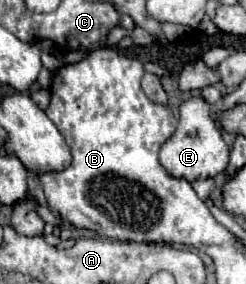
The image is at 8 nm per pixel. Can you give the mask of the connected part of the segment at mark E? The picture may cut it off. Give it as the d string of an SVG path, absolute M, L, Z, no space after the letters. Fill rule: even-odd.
M200 96L182 102L178 128L172 138L168 138L168 142L164 142L164 146L160 148L160 164L168 170L168 174L172 174L174 178L184 178L188 182L214 178L216 174L226 170L228 158L230 150L210 116L210 104Z

